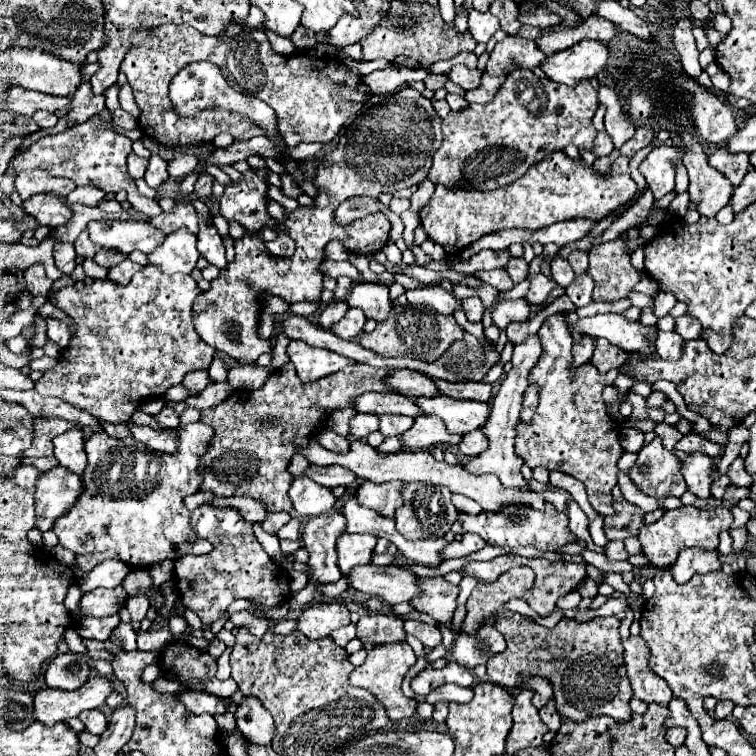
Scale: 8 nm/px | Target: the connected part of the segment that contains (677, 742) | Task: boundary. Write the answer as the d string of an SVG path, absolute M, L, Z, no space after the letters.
M669 728L665 732L665 740L671 744L671 746L681 746L685 742L685 736L687 736L687 730L685 728Z

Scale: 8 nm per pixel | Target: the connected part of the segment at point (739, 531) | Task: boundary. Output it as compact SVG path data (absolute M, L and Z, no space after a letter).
M745 526L731 530L731 536L733 536L733 554L737 556L737 554L741 554L745 550L745 544L747 544L747 530L745 530Z

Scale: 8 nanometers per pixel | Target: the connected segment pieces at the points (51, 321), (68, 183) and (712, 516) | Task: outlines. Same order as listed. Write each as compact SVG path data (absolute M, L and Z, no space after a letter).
M47 318L45 320L45 326L47 326L47 338L53 340L55 344L59 344L61 348L65 348L65 344L69 342L71 338L71 332L69 332L69 326L57 318Z
M23 170L15 180L15 190L21 198L27 200L29 196L47 190L53 190L59 196L67 196L71 190L75 190L75 184L69 178L57 178L47 170Z
M679 506L675 510L667 510L663 518L651 526L643 526L639 532L639 542L643 548L643 554L649 558L649 562L657 568L667 568L677 560L677 554L681 548L705 548L705 550L717 550L719 544L719 532L729 530L733 522L733 514L729 508L713 508L713 510L699 510L695 506Z

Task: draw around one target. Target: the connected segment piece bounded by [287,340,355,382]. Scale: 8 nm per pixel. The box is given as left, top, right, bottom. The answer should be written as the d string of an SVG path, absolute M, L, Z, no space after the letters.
M291 340L287 346L287 354L291 362L295 364L297 376L301 382L313 382L323 376L329 376L337 370L343 370L345 366L355 364L353 360L347 360L341 354L323 350L323 348L313 348L305 344L303 340Z

